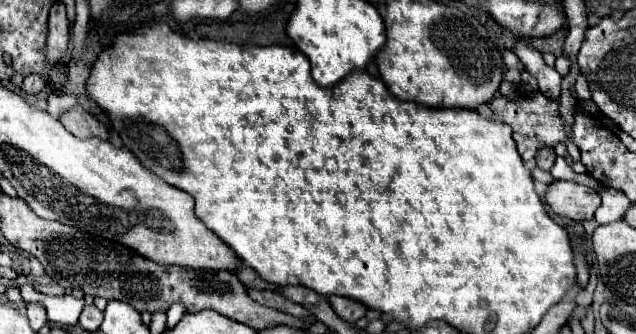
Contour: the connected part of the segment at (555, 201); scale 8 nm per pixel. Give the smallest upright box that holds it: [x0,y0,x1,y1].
[546,181,602,221]

